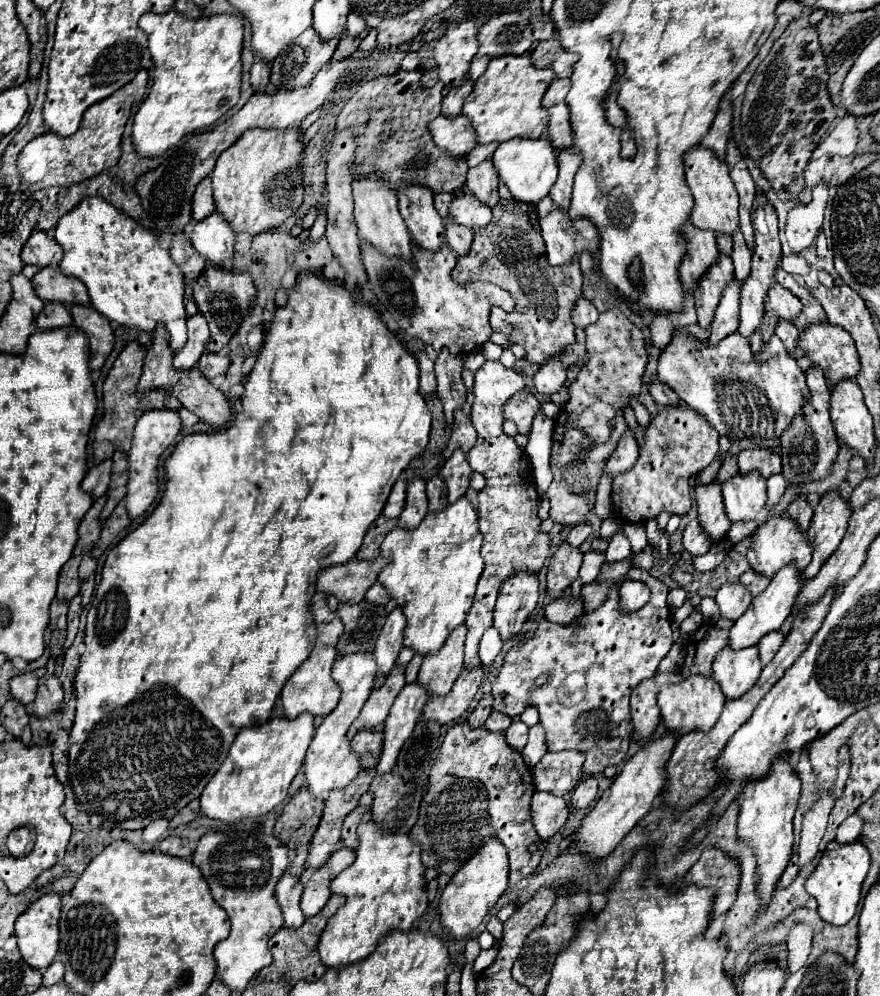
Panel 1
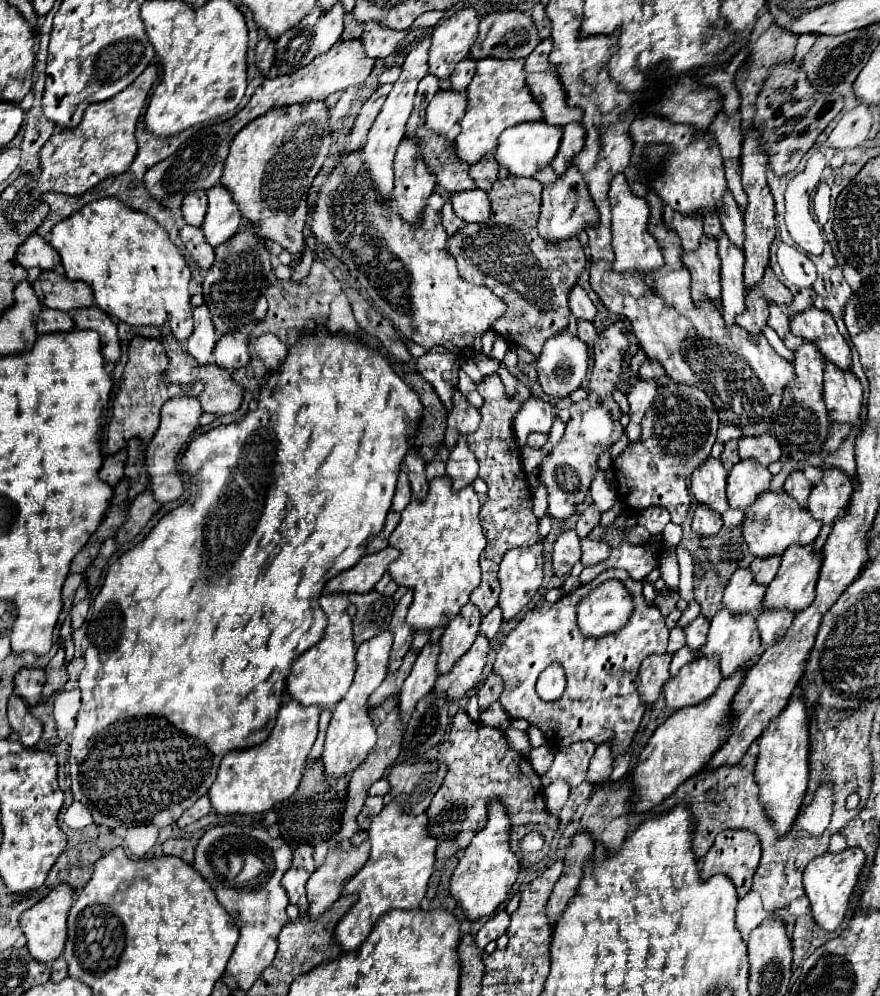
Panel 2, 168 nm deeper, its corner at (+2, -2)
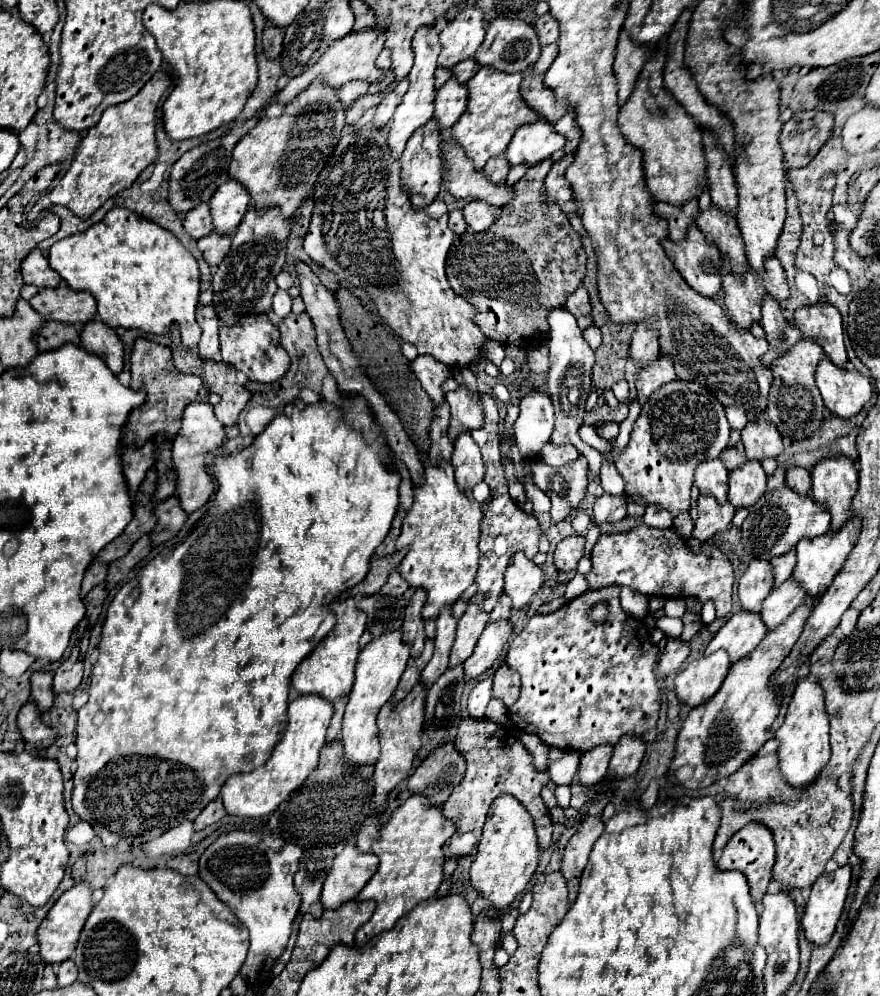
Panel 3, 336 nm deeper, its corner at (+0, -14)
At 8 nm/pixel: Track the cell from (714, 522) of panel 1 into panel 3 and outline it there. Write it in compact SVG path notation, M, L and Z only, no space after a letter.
M720 459L704 461L696 467L694 483L700 493L712 493L720 503L726 503L726 489L728 489L728 471Z

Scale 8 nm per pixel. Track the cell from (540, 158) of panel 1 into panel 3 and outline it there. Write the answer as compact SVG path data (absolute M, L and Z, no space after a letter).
M538 119L534 123L522 125L508 149L506 149L506 159L510 161L510 165L538 165L542 163L548 155L552 155L554 151L562 149L566 143L566 139L554 131L554 127L546 121L546 119Z

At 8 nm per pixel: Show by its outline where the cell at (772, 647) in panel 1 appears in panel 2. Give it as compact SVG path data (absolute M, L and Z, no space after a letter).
M772 611L772 615L760 615L758 621L758 631L762 637L762 647L768 649L782 639L782 635L788 631L794 615L778 615L778 611Z

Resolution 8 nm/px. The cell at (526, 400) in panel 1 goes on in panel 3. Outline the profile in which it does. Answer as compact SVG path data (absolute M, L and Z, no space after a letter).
M546 443L546 447L542 447L542 451L540 451L538 457L544 459L544 463L552 463L552 465L558 467L558 465L566 465L566 463L578 459L580 453L578 453L578 449L574 445L556 447L552 443Z

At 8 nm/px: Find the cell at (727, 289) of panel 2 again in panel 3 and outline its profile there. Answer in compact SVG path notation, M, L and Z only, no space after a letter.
M712 205L708 211L696 215L696 225L704 231L704 235L718 245L720 251L724 251L732 263L734 275L744 273L746 253L744 253L744 241L740 235L740 229L736 225L736 217L730 213L720 211L716 205Z

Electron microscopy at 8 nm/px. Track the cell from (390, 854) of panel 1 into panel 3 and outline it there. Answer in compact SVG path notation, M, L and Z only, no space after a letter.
M412 795L406 799L386 825L380 829L376 841L372 843L372 853L378 855L380 865L376 875L368 881L368 885L360 891L358 899L374 899L376 911L372 919L358 931L356 945L368 943L380 931L392 929L396 921L414 909L420 901L436 895L442 873L444 873L444 843L456 833L456 825L442 815L440 805L430 805L424 795Z

